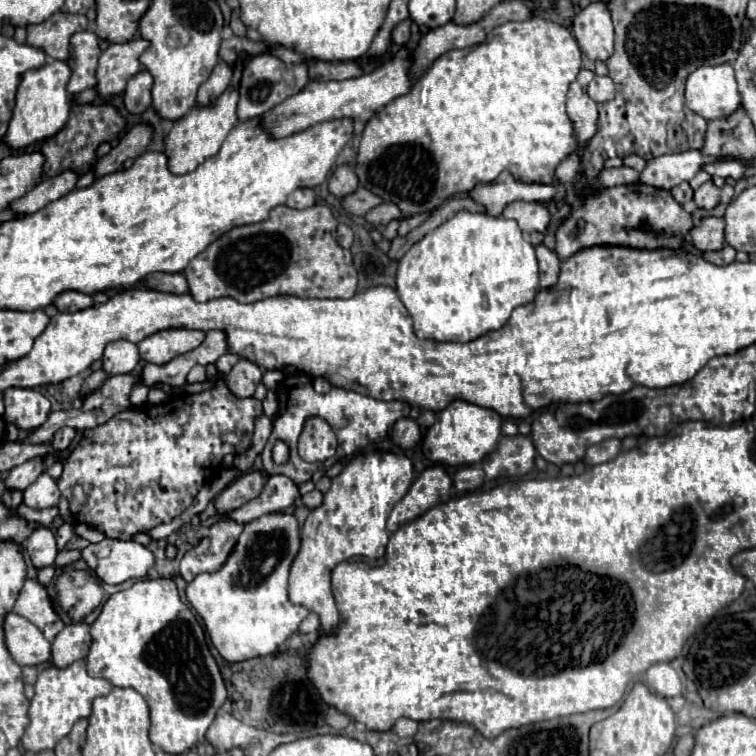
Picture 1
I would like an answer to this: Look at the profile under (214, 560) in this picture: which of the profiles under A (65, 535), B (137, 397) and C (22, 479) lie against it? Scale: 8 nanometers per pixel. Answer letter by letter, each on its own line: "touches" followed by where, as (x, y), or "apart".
A: apart
B: apart
C: apart

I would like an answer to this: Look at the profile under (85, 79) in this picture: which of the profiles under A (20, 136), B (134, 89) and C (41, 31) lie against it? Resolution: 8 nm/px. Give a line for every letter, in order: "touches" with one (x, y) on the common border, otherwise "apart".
A: touches (69, 78)
B: apart
C: touches (69, 41)

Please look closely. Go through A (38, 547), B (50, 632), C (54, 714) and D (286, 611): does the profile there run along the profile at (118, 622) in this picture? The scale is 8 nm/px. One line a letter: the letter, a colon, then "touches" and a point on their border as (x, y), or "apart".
A: apart
B: apart
C: touches (94, 676)
D: touches (201, 623)

